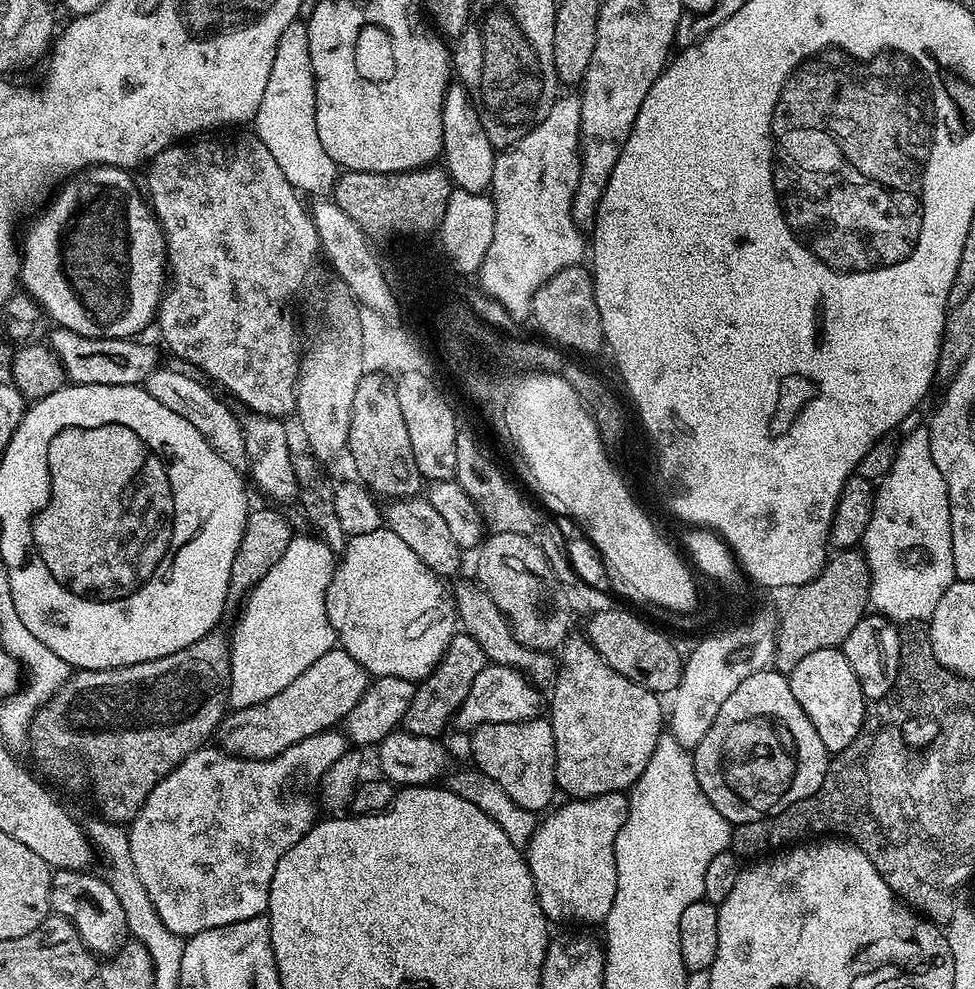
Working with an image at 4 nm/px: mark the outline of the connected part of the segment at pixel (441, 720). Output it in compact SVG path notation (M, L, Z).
M463 630L457 631L440 663L426 679L416 684L416 693L404 715L404 731L412 735L443 737L448 724L450 728L453 723L456 711L460 709L462 702L466 702L466 694L470 694L470 686L474 686L474 678L482 674L485 666L482 646L478 646L478 642L474 642L474 638L470 638Z

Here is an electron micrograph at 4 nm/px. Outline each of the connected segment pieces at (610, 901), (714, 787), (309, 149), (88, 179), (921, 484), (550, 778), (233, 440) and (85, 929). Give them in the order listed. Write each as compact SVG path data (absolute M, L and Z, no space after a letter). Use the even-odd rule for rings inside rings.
M611 792L589 800L569 799L564 803L568 804L537 823L536 833L526 849L536 897L549 921L599 925L610 914L610 906L614 906L614 842L628 817L628 798L624 792ZM564 888L601 888L604 892L564 892Z
M775 670L750 674L750 678L722 702L714 726L706 730L706 738L702 738L692 752L694 774L698 774L702 794L710 798L714 810L733 826L773 816L794 802L814 795L826 778L829 759L822 738L818 738L818 730L814 730L814 722L806 718L806 710L798 706L798 698L794 698L794 690L790 690L788 676Z
M298 18L278 38L278 50L274 50L274 66L270 66L270 78L266 82L266 94L262 94L262 106L254 121L254 135L274 154L274 162L297 192L308 198L328 198L333 195L338 179L338 166L322 150L316 129L316 79L310 62L310 38L308 26Z
M100 164L97 168L85 168L84 171L76 173L75 176L67 177L63 181L64 189L57 194L56 200L48 204L48 209L36 220L36 225L28 232L28 237L22 240L22 255L20 258L19 283L23 291L31 299L35 300L44 309L44 315L53 325L70 330L79 336L90 338L136 338L141 335L140 331L148 323L155 321L158 316L160 297L164 295L166 287L166 269L168 267L168 251L164 241L164 232L160 223L156 221L155 215L146 199L145 193L136 189L136 184L131 180L129 173L122 168L111 168Z
M927 427L916 428L900 440L898 458L876 488L862 553L869 564L870 604L879 615L900 626L931 621L956 571L948 487L942 470L934 466Z
M537 718L535 720L523 720L523 722L520 724L518 722L498 722L497 724L483 724L482 727L475 729L475 731L471 733L471 736L472 736L472 760L474 763L476 763L473 765L475 765L475 767L478 769L479 772L481 772L482 774L486 774L486 778L494 778L494 782L498 782L498 786L502 786L502 790L506 790L506 794L510 794L510 798L514 798L514 802L518 802L518 806L522 806L526 810L530 810L531 812L540 814L545 811L545 809L543 810L543 808L546 807L547 804L550 803L551 800L555 798L555 796L558 796L558 789L556 786L556 751L554 750L554 730L552 729L551 723L549 723L547 719Z
M161 366L145 378L142 387L148 391L150 398L162 402L168 412L182 414L182 418L186 418L186 422L190 422L190 426L194 426L194 430L198 430L198 434L202 434L202 438L206 438L214 451L226 458L226 462L230 462L230 466L234 466L237 472L247 473L249 465L241 417L235 416L231 408L215 396L217 393L207 383L199 384L198 381L196 376L187 377L178 374L171 366Z
M55 869L52 873L49 902L51 911L55 915L66 917L76 927L84 945L97 958L113 956L129 939L126 910L122 910L118 894L114 894L108 883L97 873L95 876L92 870Z

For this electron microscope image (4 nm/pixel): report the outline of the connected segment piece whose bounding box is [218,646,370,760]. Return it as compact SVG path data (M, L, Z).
M339 646L334 647L326 654L322 654L322 658L318 658L318 662L314 662L314 666L302 670L302 674L298 674L298 678L294 678L294 682L290 682L290 686L286 686L286 690L276 694L274 698L270 698L262 704L255 704L250 708L229 711L221 720L218 729L219 747L228 755L241 756L243 760L274 758L278 754L282 754L282 750L294 746L294 742L302 742L302 738L310 738L319 732L335 729L348 717L350 710L354 710L354 706L358 706L358 702L366 694L369 683L370 677L367 670L358 662L354 662L354 658L350 658L346 649Z

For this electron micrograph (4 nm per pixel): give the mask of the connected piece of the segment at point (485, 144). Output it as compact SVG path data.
M459 82L449 83L448 92L444 95L442 106L442 164L449 180L462 190L487 193L492 187L494 178L494 162L498 155L492 147L490 138L486 138L486 130L482 130L482 118L478 118L478 110L470 98L470 94Z

